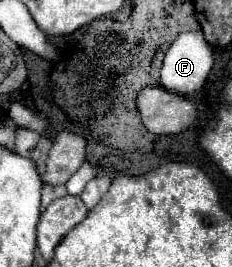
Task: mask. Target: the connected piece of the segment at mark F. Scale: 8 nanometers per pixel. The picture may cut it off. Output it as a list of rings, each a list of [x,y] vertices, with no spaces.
[[[202,29],[180,33],[164,55],[160,87],[176,95],[194,93],[202,89],[212,65],[212,47],[204,39]]]

